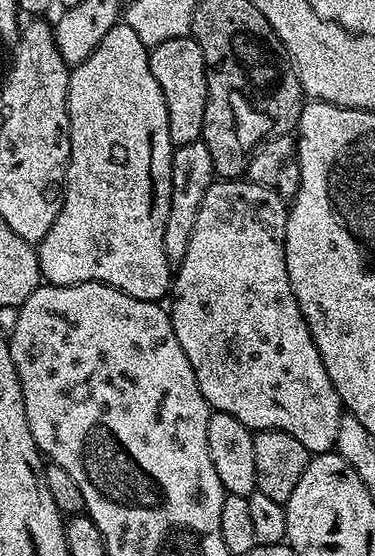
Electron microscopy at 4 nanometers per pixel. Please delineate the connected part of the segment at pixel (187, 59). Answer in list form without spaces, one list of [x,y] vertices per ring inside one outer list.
[[[191,34],[162,41],[157,47],[149,50],[148,60],[150,73],[154,73],[154,81],[158,81],[162,97],[166,97],[166,113],[172,144],[181,147],[201,138],[204,133],[204,114],[208,100],[208,74],[198,41],[192,38]]]

